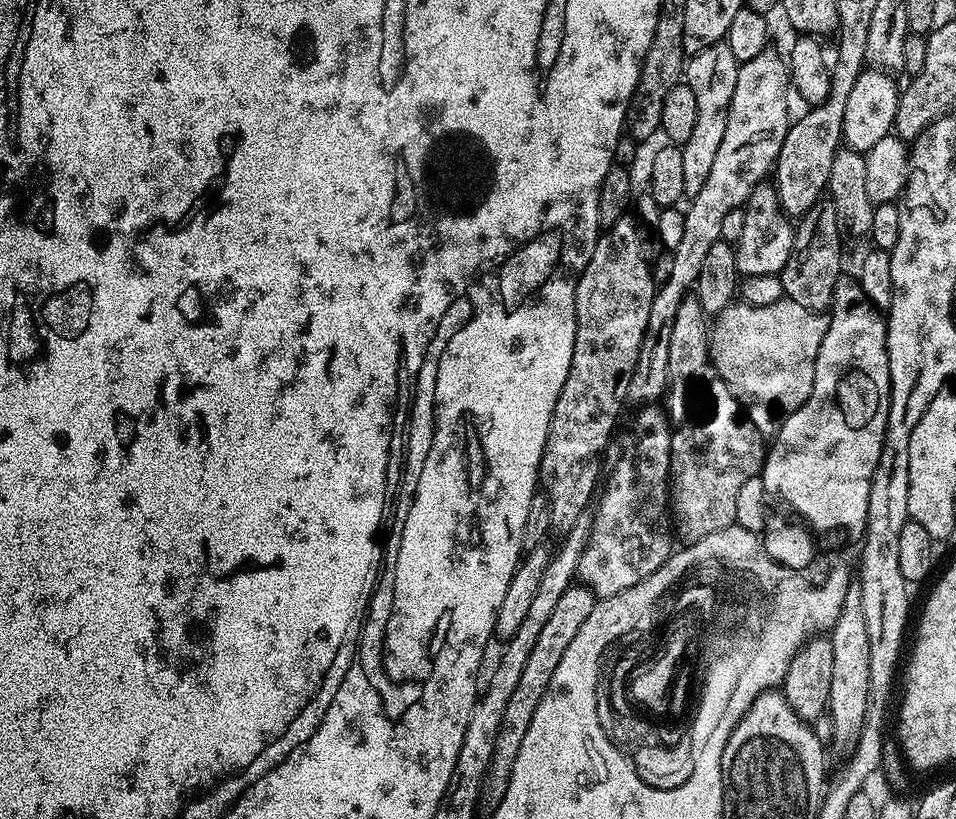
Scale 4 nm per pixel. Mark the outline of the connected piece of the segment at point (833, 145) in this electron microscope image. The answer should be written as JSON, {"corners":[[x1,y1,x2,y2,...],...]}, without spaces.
{"corners":[[808,110,808,113,800,121,793,123,788,131,783,133,780,144,780,153,776,156,776,181,775,187,778,189,778,195,782,201,782,207,789,217,799,218,805,212,809,212,815,204,821,199,820,191,823,193,828,187,828,175,830,174,830,162,836,149,842,142,842,122,843,113,836,111,834,113,824,112,828,110]]}

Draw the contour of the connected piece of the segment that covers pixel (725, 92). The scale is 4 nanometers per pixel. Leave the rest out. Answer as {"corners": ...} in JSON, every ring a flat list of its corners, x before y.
{"corners":[[727,42,703,48,687,61,686,82,690,86,690,90,694,90,694,98,698,105,698,119,693,132,690,133,690,138,682,146,683,178,686,181,685,197,696,196,702,190,702,186,706,186,706,178,710,174,714,157,718,154,718,146,722,143,722,134,726,134,726,118,730,110,730,98,734,98,734,86,738,82,739,69,740,65,737,64,734,54,730,54,730,46]]}

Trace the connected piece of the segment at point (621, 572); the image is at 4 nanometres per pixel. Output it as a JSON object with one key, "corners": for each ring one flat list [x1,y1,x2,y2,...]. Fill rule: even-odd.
{"corners":[[644,406,640,412,640,417,636,420,636,437,632,440,632,449,617,462,612,468,612,473,608,476,608,485,599,493,598,499,595,501,594,509,596,513,592,516,592,529,589,527,586,532,584,541,584,549,578,558,578,566,576,567,575,579,579,581,583,587,593,592,599,599,605,600,614,594,622,594,622,590,630,590,630,586,634,586,638,582,642,582,650,574,654,574,658,570,658,566,662,566,668,561,669,556,674,551,672,545,672,536,668,533,668,524,670,528,670,469,672,467,672,432,670,431,670,420,666,415,663,407,660,406]]}

